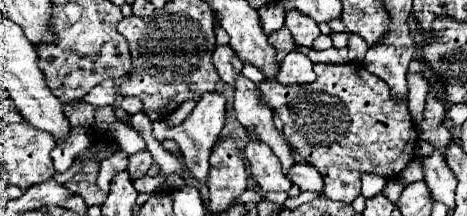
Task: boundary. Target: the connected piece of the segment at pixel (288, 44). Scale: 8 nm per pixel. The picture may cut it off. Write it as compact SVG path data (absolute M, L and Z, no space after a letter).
M280 28L280 30L272 32L272 34L268 36L268 40L270 40L270 44L276 46L276 58L278 58L278 62L284 60L284 56L286 56L288 52L292 52L292 50L298 48L296 42L292 40L292 34L288 32L288 28Z

